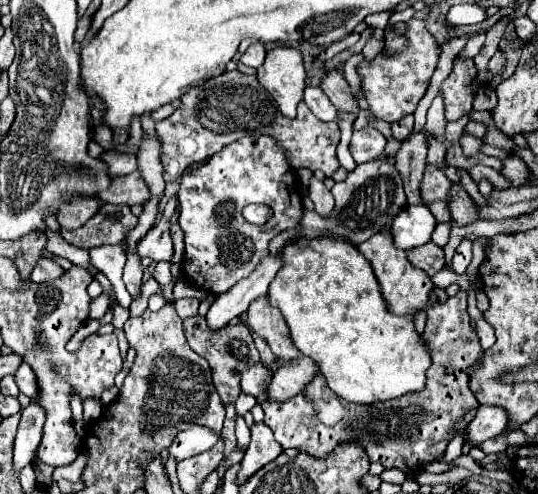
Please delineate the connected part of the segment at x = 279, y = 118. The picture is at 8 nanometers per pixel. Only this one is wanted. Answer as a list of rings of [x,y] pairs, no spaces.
[[[237,70],[223,72],[207,80],[205,84],[189,90],[181,98],[181,106],[165,120],[155,124],[157,136],[163,142],[163,168],[165,182],[179,180],[189,164],[203,162],[217,154],[223,146],[235,142],[245,134],[271,136],[289,156],[291,168],[309,168],[311,172],[321,170],[325,176],[333,176],[339,168],[335,148],[339,144],[339,128],[335,122],[321,122],[313,112],[299,102],[299,112],[295,120],[285,118],[269,92],[257,82],[255,76],[241,74]]]

